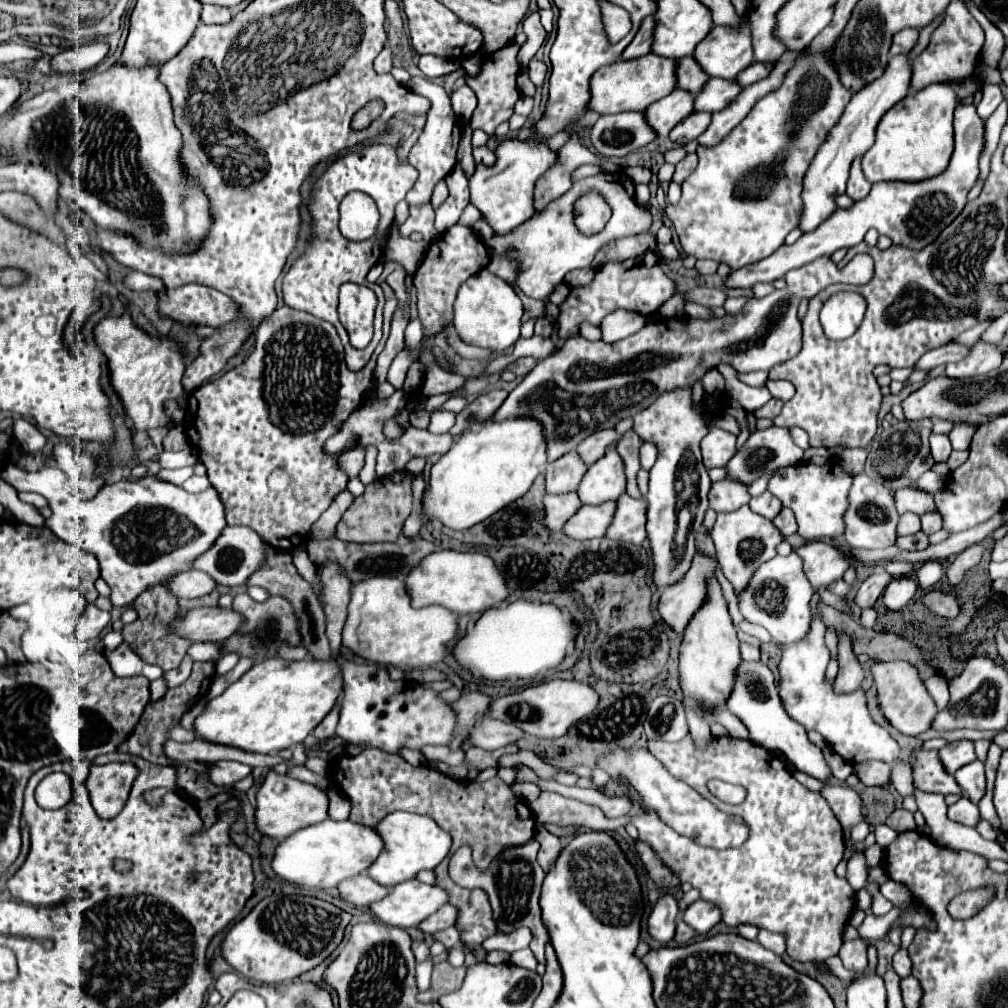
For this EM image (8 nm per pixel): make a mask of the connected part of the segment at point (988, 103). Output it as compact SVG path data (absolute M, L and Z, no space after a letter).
M984 84L982 86L982 92L982 99L977 105L977 108L979 108L981 118L986 120L990 116L990 113L1000 105L1004 96L1000 86L997 84Z

